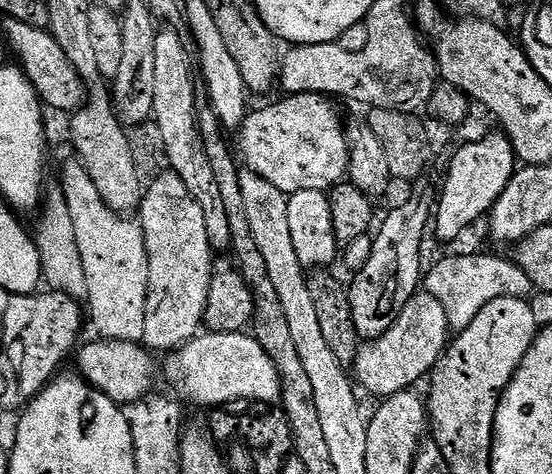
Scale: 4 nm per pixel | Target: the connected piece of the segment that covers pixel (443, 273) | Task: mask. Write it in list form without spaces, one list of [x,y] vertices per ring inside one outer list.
[[[454,254],[451,258],[440,259],[431,270],[429,267],[425,271],[425,293],[436,296],[436,300],[444,304],[451,331],[468,328],[476,312],[480,312],[480,308],[492,300],[526,298],[531,293],[532,287],[526,273],[518,267],[517,262],[506,258],[497,258],[494,254]]]

